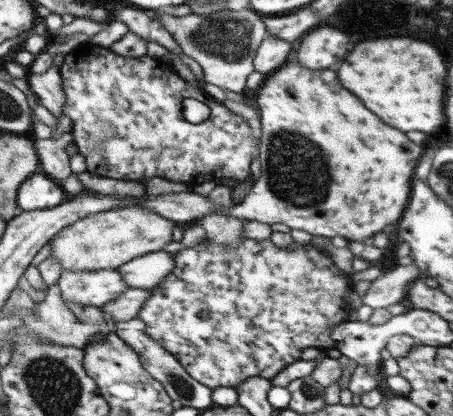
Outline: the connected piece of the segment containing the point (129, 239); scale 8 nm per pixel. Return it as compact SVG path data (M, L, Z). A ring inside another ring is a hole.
M118 208L118 210L105 210L77 220L75 223L65 226L57 233L58 237L52 243L51 256L55 256L62 264L62 271L97 271L102 269L114 269L126 264L133 258L144 256L151 252L162 251L172 240L172 233L176 221L162 218L152 210L142 208Z

